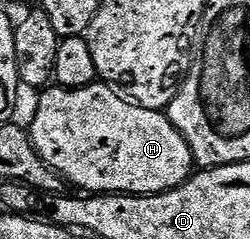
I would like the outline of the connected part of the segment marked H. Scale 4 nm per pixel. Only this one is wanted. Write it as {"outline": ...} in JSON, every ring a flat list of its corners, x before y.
{"outline":[[95,83,83,89,50,87,41,94,34,122,28,132,40,159,55,169,63,182,79,185,86,195,153,195,179,189,195,172,190,144,165,112,145,109,127,99,117,88]]}

